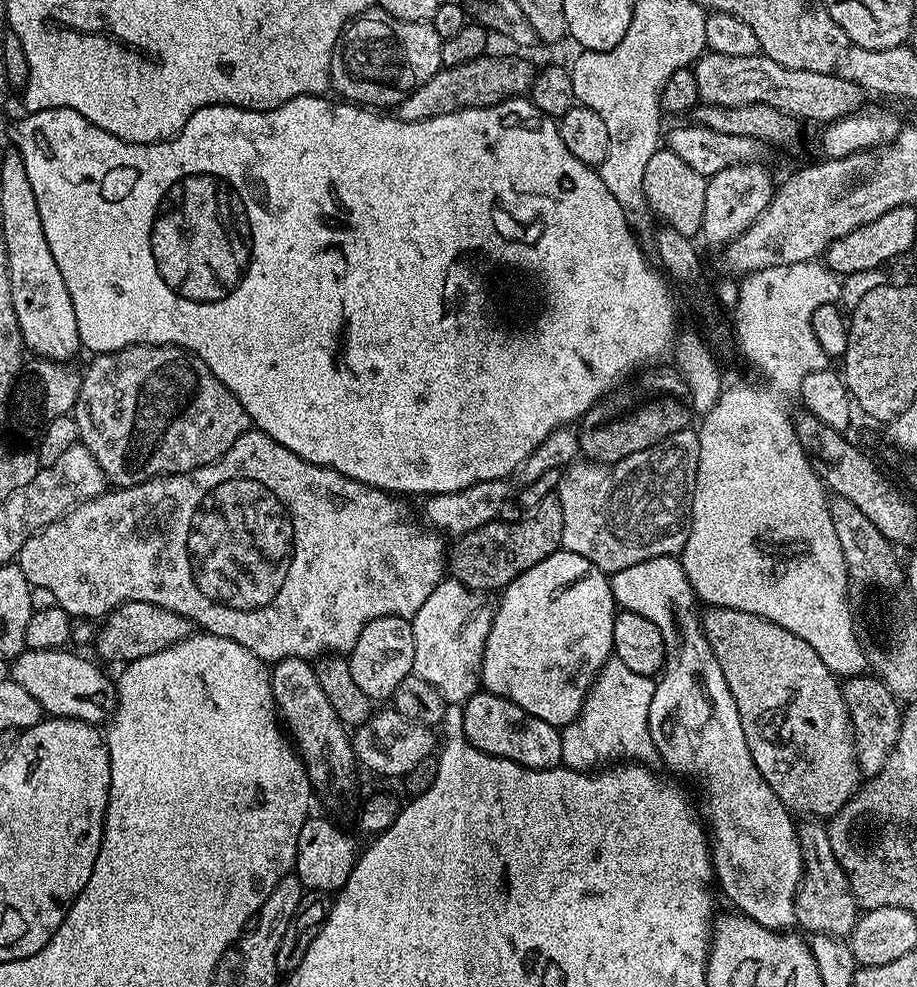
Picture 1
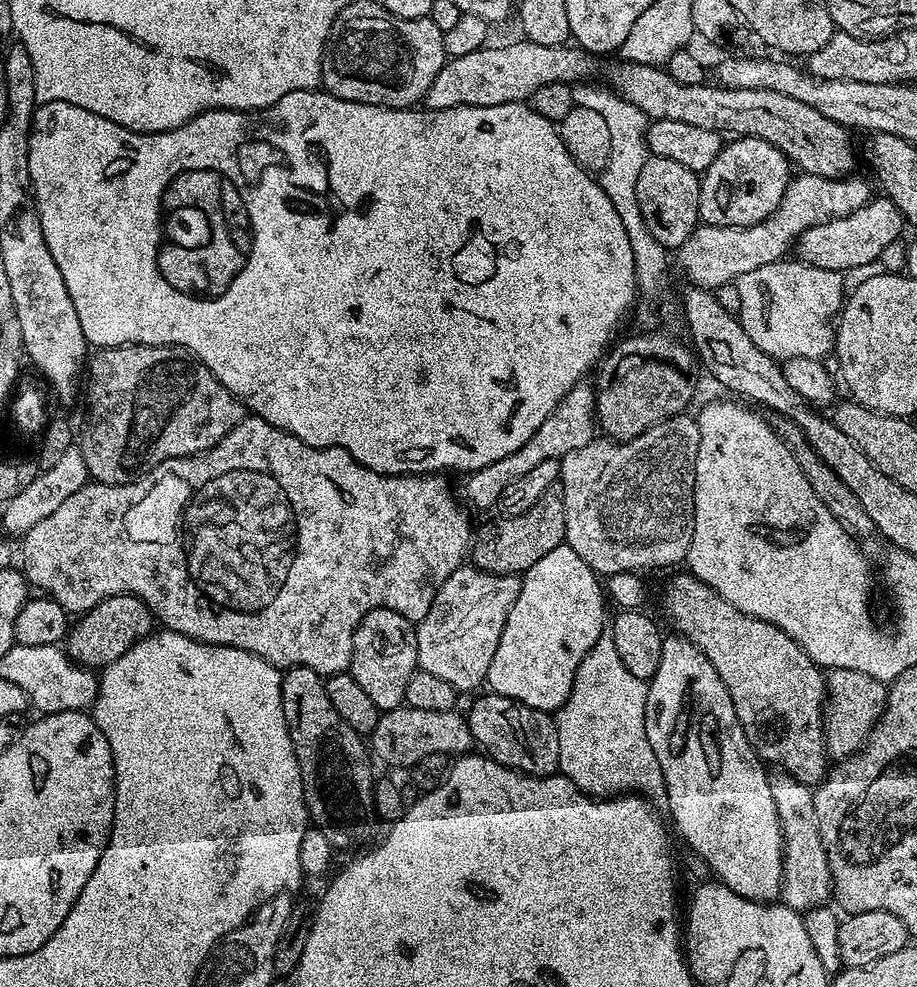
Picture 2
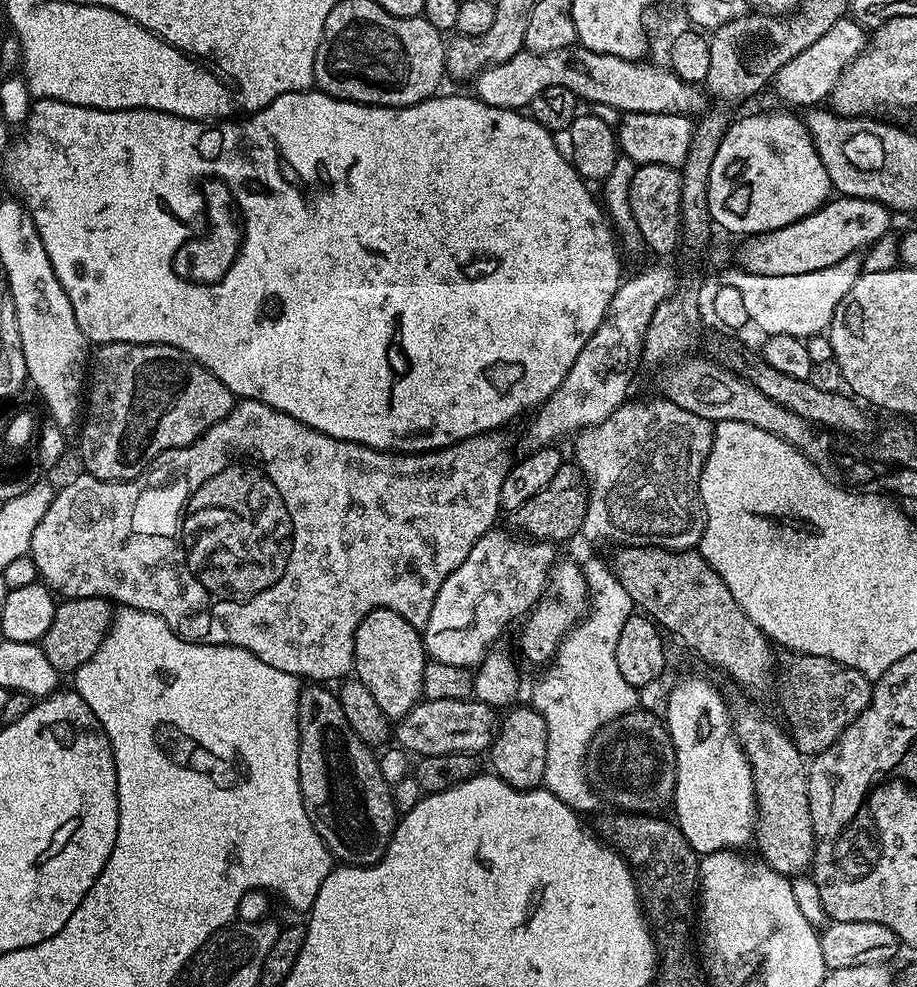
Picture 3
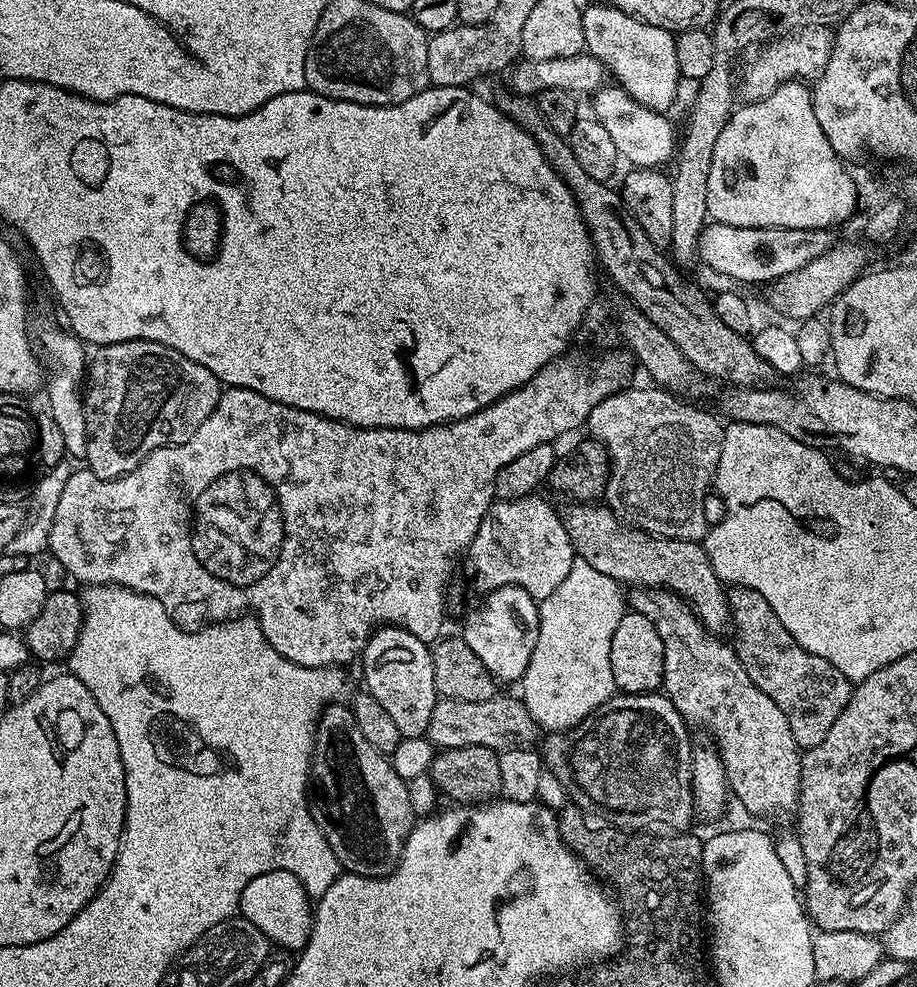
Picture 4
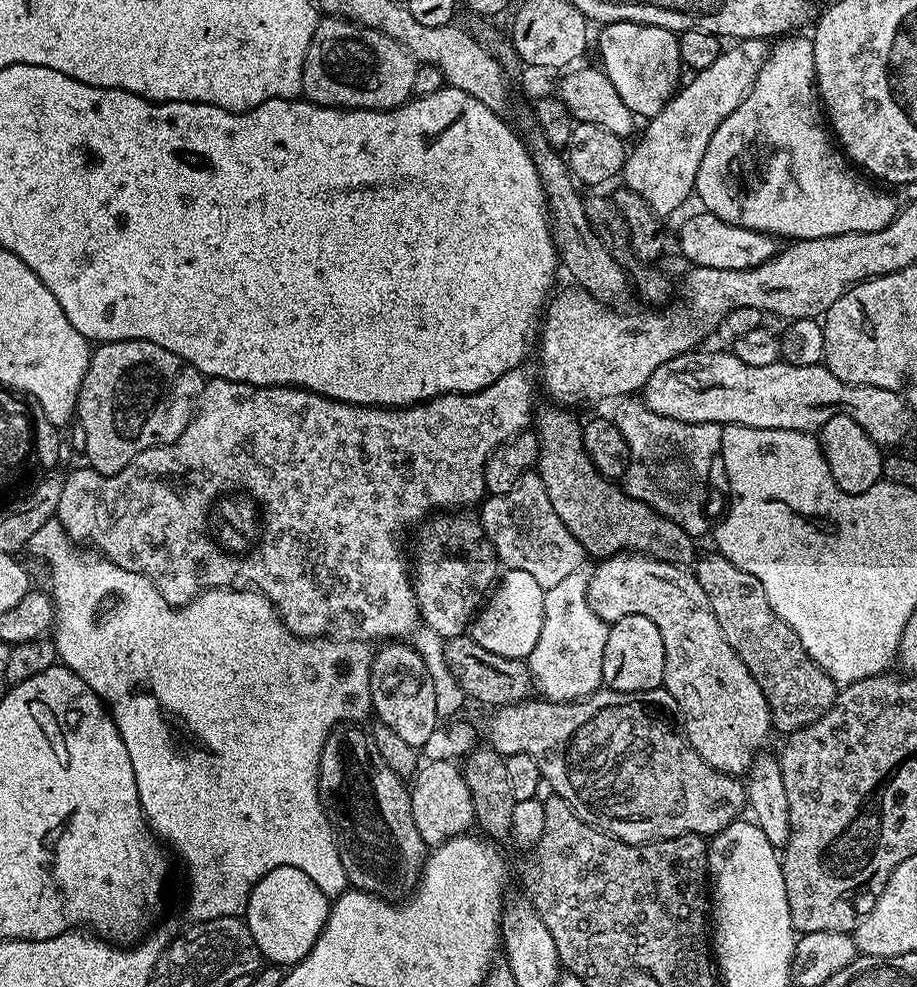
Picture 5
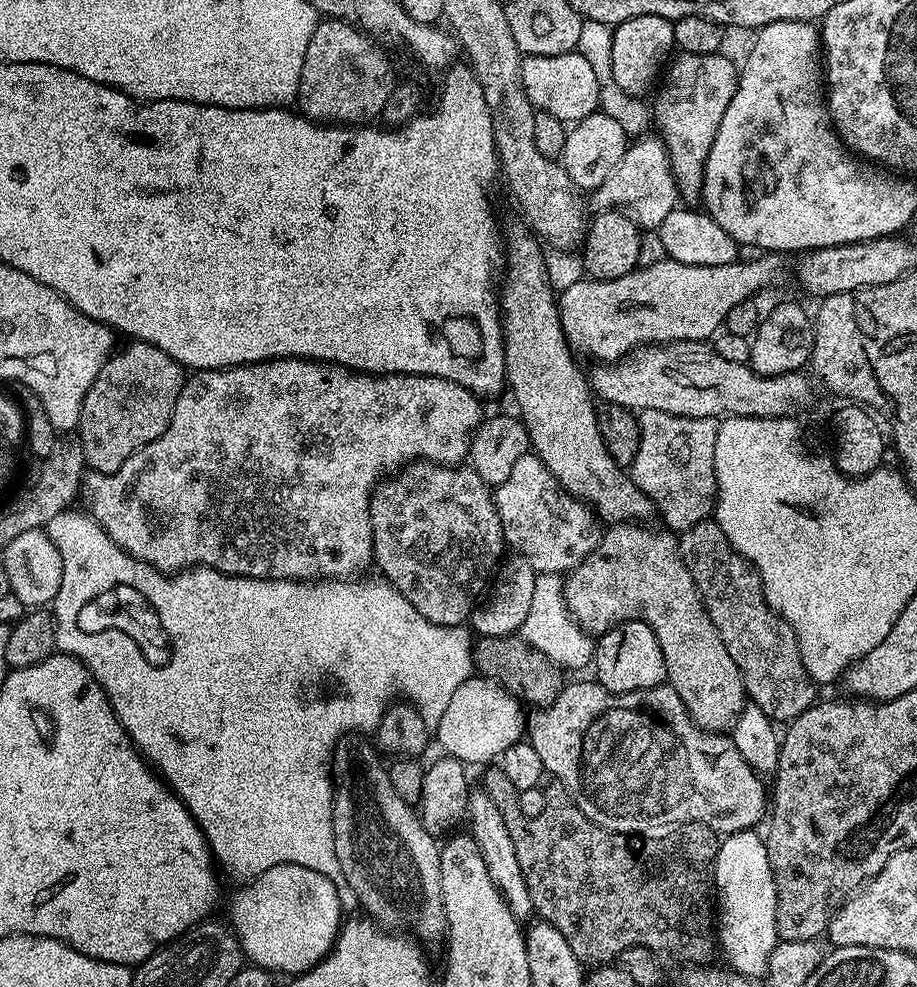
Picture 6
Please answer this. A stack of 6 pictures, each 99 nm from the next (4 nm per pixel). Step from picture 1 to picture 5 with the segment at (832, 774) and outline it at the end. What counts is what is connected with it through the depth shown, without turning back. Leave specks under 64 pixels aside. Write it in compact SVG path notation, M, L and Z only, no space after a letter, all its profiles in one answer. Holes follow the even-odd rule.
M548 406L544 413L534 420L534 431L540 437L540 456L536 459L535 471L542 478L542 486L546 486L546 494L550 498L550 506L554 506L554 514L562 518L566 530L578 538L589 557L603 558L614 556L617 552L629 551L647 554L655 560L665 560L671 564L688 566L697 559L698 551L694 545L694 537L686 534L678 522L668 520L654 511L646 502L638 502L630 498L623 487L615 480L607 480L594 465L584 449L584 429L581 421L571 416L564 406Z

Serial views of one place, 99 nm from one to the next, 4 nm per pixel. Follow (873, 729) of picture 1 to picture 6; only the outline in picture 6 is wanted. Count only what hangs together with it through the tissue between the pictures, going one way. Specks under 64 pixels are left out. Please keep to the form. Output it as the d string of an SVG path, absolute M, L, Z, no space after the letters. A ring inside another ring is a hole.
M715 519L699 520L694 526L679 533L678 543L680 557L686 570L690 570L690 578L694 578L694 586L698 590L706 614L710 622L714 622L722 638L722 646L730 650L730 658L734 658L740 676L744 679L747 699L756 704L759 710L762 710L762 713L773 722L779 722L779 720L791 722L795 716L801 716L811 704L817 703L818 688L808 677L808 671L800 657L794 630L764 601L764 587L760 581L759 572L749 564L746 557L741 556L732 547L722 526L716 523Z

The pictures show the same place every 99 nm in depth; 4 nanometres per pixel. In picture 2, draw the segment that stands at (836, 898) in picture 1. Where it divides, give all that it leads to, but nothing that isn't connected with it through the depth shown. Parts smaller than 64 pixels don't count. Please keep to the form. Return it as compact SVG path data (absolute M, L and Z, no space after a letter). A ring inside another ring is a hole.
M780 770L770 779L770 794L774 794L774 806L778 810L784 839L784 882L780 885L782 902L801 914L827 905L832 896L832 875L826 846L822 846L822 830L818 830L813 789Z

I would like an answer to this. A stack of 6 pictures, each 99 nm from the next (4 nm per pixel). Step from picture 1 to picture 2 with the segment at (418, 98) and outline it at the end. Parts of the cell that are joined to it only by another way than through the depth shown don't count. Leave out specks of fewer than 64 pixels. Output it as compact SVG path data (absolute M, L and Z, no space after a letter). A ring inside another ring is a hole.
M517 38L513 44L504 44L501 48L485 46L474 50L474 54L462 54L451 57L438 70L438 78L430 82L430 90L424 95L423 103L433 112L450 110L451 108L485 108L486 106L502 106L503 104L519 104L531 101L534 90L538 86L546 86L550 82L562 82L575 85L584 82L596 68L597 57L585 52L579 46L538 46L534 42Z

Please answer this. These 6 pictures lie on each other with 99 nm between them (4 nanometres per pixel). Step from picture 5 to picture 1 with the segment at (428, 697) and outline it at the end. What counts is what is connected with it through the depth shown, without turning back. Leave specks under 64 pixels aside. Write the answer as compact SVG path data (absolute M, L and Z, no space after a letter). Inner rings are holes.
M383 616L374 618L358 634L358 642L354 642L352 651L346 656L350 666L350 674L354 674L354 682L374 702L387 701L398 690L398 682L413 675L414 638L412 625L403 616Z

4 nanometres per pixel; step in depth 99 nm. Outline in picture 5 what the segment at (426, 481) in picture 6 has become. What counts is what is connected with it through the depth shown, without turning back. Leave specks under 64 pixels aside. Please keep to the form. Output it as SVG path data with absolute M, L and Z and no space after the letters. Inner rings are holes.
M464 510L451 514L436 514L419 525L416 536L416 553L410 556L410 579L416 595L416 605L420 611L423 627L434 630L445 641L455 636L463 636L469 631L480 606L498 579L496 551L475 515Z

